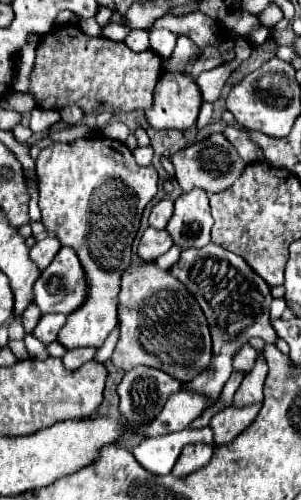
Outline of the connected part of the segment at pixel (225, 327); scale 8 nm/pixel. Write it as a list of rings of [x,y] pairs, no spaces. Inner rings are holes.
[[[208,243],[202,249],[182,251],[180,259],[170,267],[170,275],[174,275],[180,283],[184,283],[186,289],[190,289],[192,295],[196,297],[196,301],[200,303],[200,307],[208,319],[208,325],[210,325],[212,349],[214,349],[214,357],[212,357],[208,369],[202,371],[190,383],[186,383],[182,389],[196,391],[198,395],[210,399],[210,403],[212,403],[220,397],[222,387],[232,373],[234,353],[244,343],[248,343],[248,339],[262,337],[266,343],[276,343],[276,339],[278,339],[278,333],[274,331],[274,327],[270,323],[270,303],[272,303],[270,287],[258,277],[258,273],[254,273],[250,267],[246,267],[242,257],[238,257],[236,253],[230,253],[214,243]],[[236,265],[244,265],[244,267],[240,271],[236,271]],[[244,279],[250,279],[254,283],[254,291],[248,293],[248,301],[254,307],[236,307],[236,281],[244,281]]]

